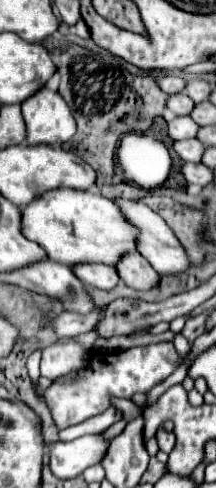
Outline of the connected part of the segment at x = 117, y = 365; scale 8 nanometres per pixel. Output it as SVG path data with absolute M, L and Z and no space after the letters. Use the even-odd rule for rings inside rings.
M172 343L134 347L134 349L110 353L110 355L96 353L90 359L88 367L58 379L50 389L44 391L44 397L46 397L46 403L52 411L52 417L58 425L58 429L64 429L64 427L76 425L76 423L108 409L110 407L110 401L108 401L110 395L130 399L136 391L148 393L154 385L162 383L168 375L172 375L172 371L180 363L182 363L182 359L178 357ZM70 377L76 377L76 381L70 381Z

